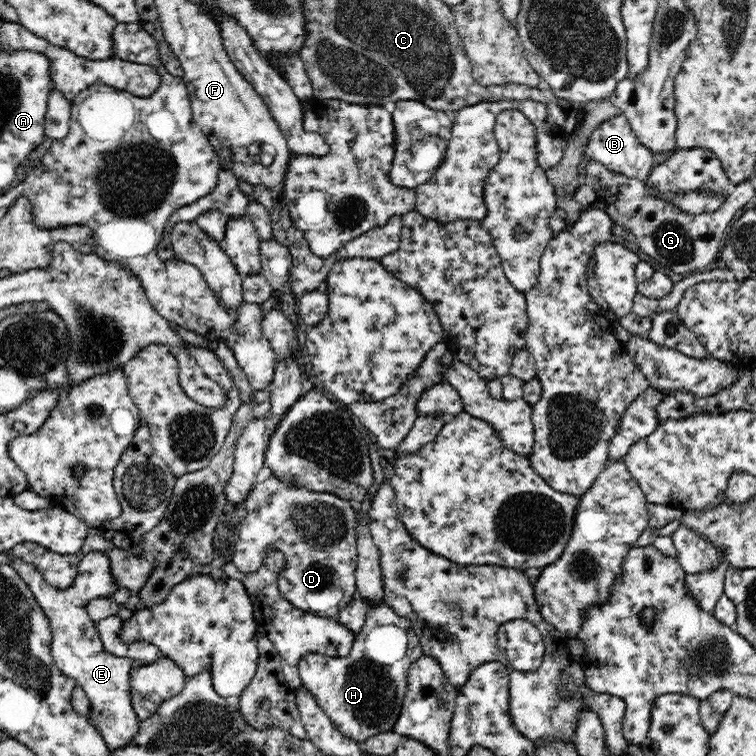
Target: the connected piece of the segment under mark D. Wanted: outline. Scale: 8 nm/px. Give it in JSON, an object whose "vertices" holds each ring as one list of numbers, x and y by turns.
{"vertices":[[273,474,263,482,256,483,245,500,246,516,239,524,237,538,233,542,231,561,242,573,253,573,266,558,264,550,271,545,283,552,285,565,277,576,277,585,286,600,298,609,321,617,335,619,356,594,355,570,357,567,357,514,358,506,331,492,314,492,282,482]]}

